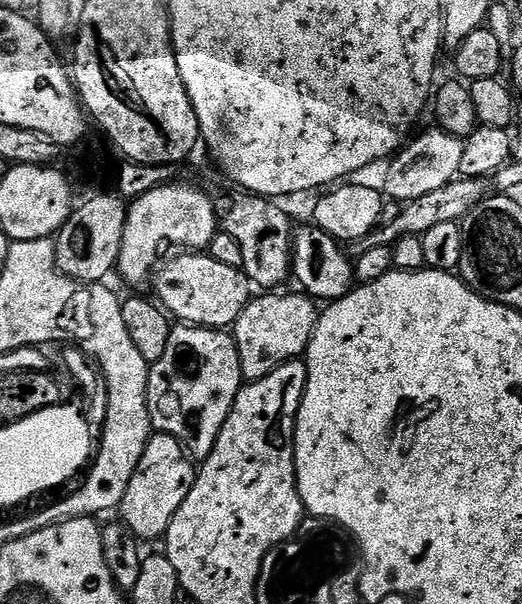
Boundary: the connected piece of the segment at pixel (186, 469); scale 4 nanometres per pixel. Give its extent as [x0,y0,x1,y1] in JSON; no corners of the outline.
[118,434,197,540]

